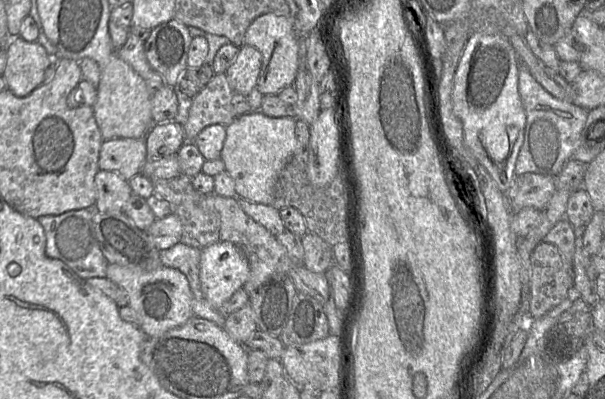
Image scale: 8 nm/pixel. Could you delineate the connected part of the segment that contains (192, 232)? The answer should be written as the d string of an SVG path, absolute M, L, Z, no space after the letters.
M184 176L173 179L150 179L153 184L153 194L169 204L171 213L176 215L182 225L180 243L203 249L220 241L220 220L212 205L209 205L204 194L197 192L191 185L191 180Z

